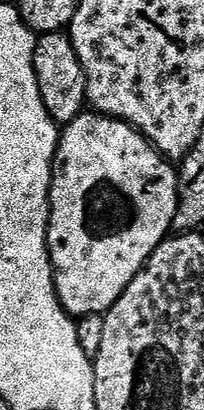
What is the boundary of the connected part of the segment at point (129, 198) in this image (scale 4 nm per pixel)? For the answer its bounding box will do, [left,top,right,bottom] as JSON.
[48,110,179,316]

